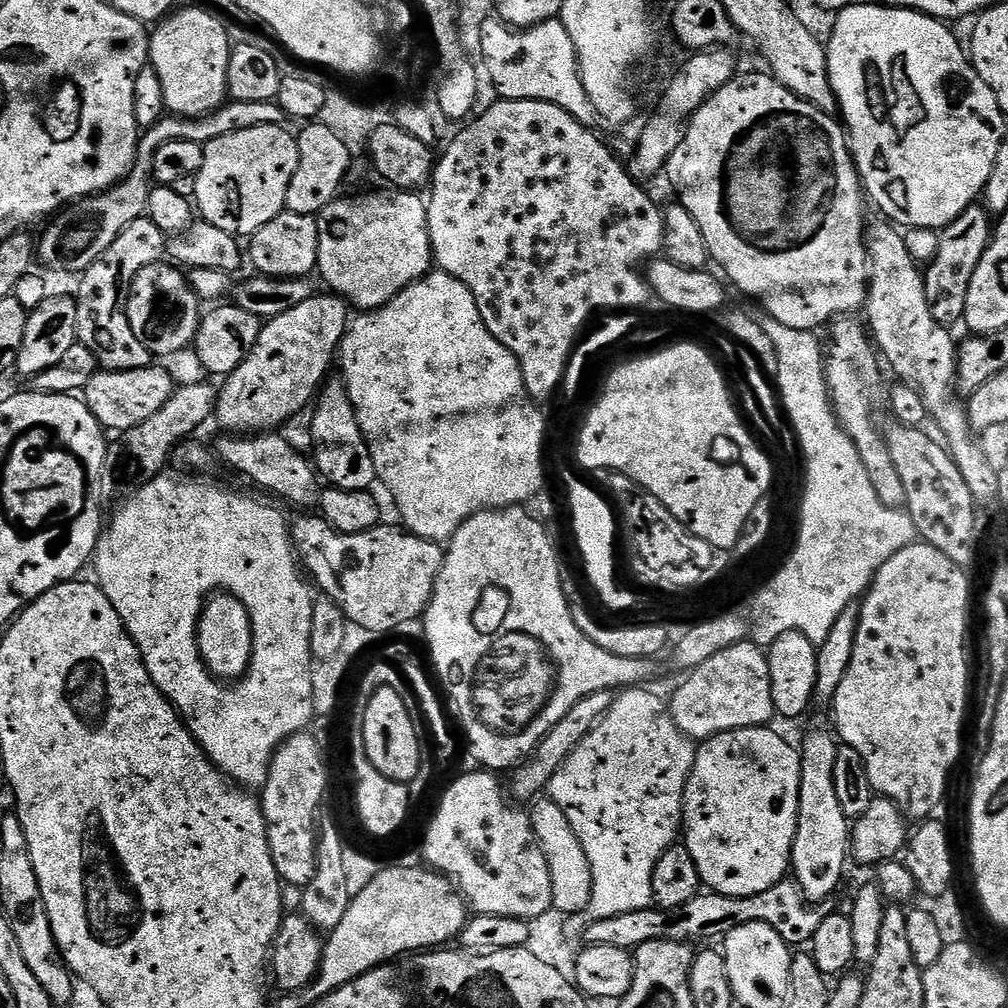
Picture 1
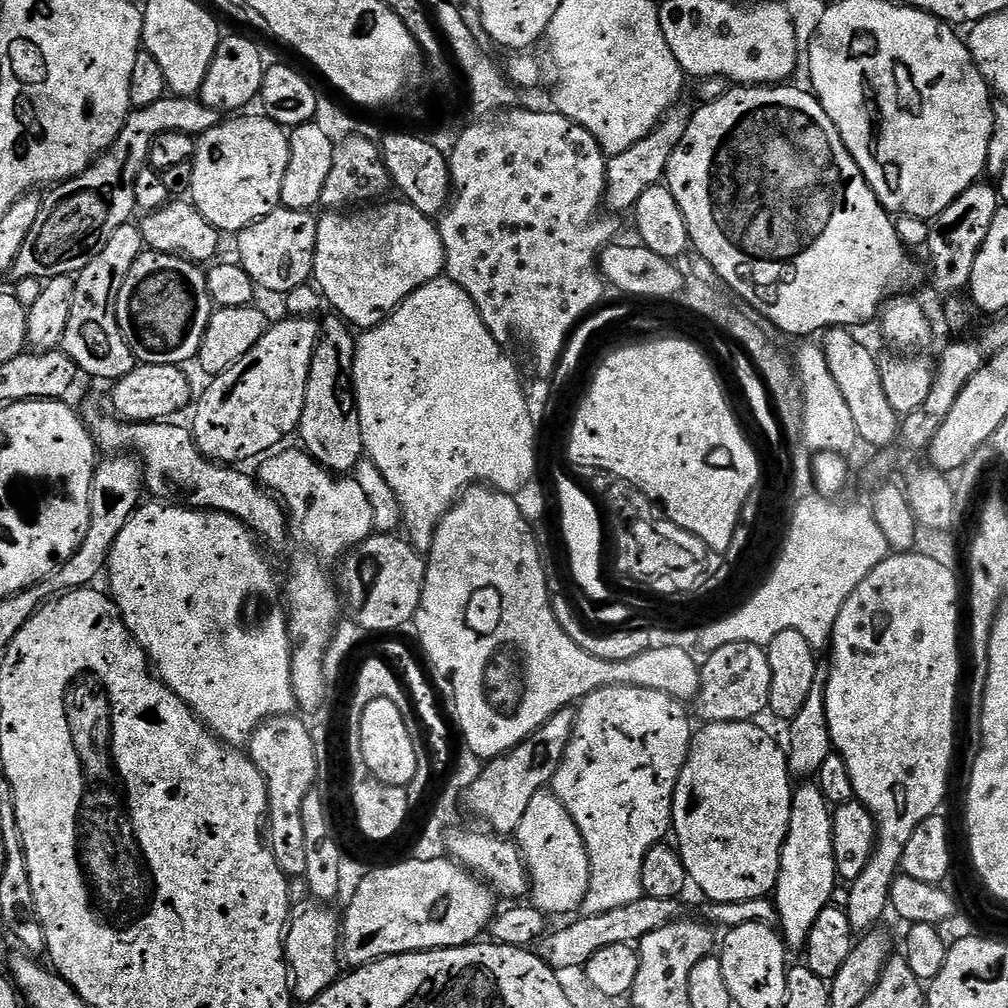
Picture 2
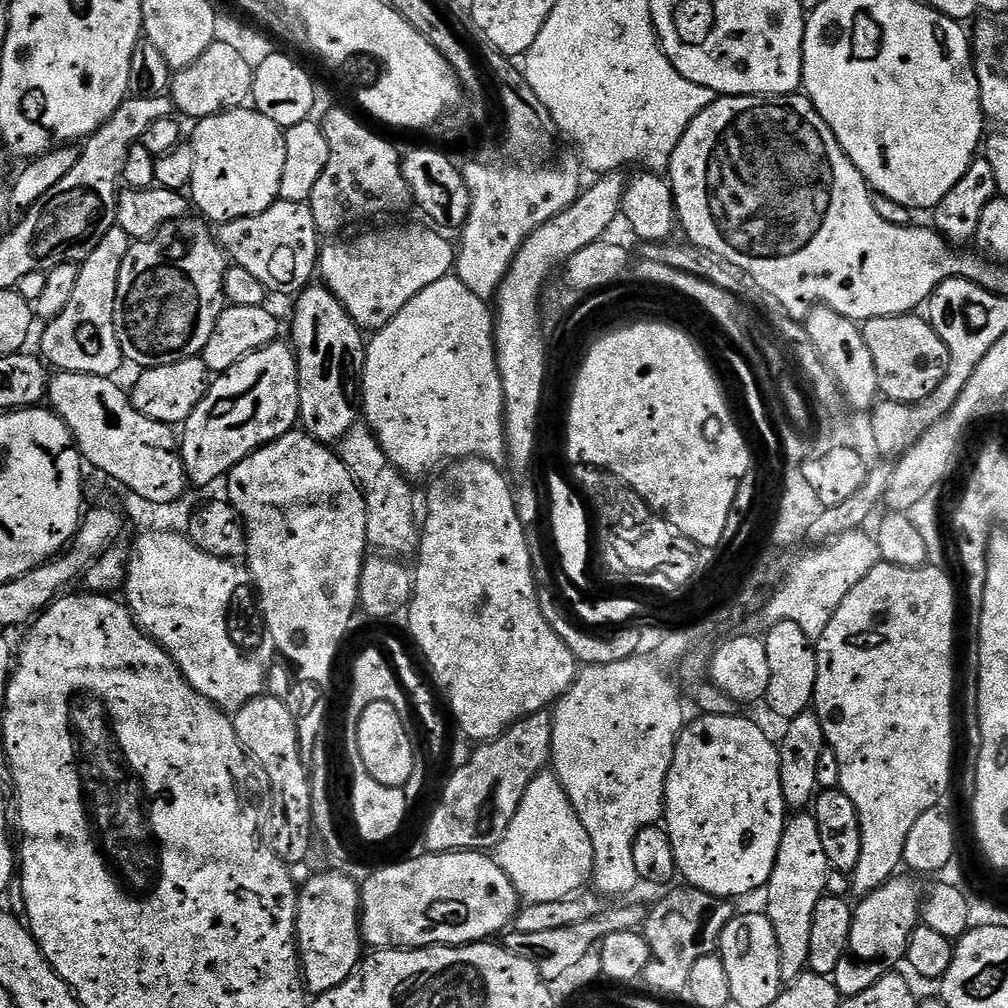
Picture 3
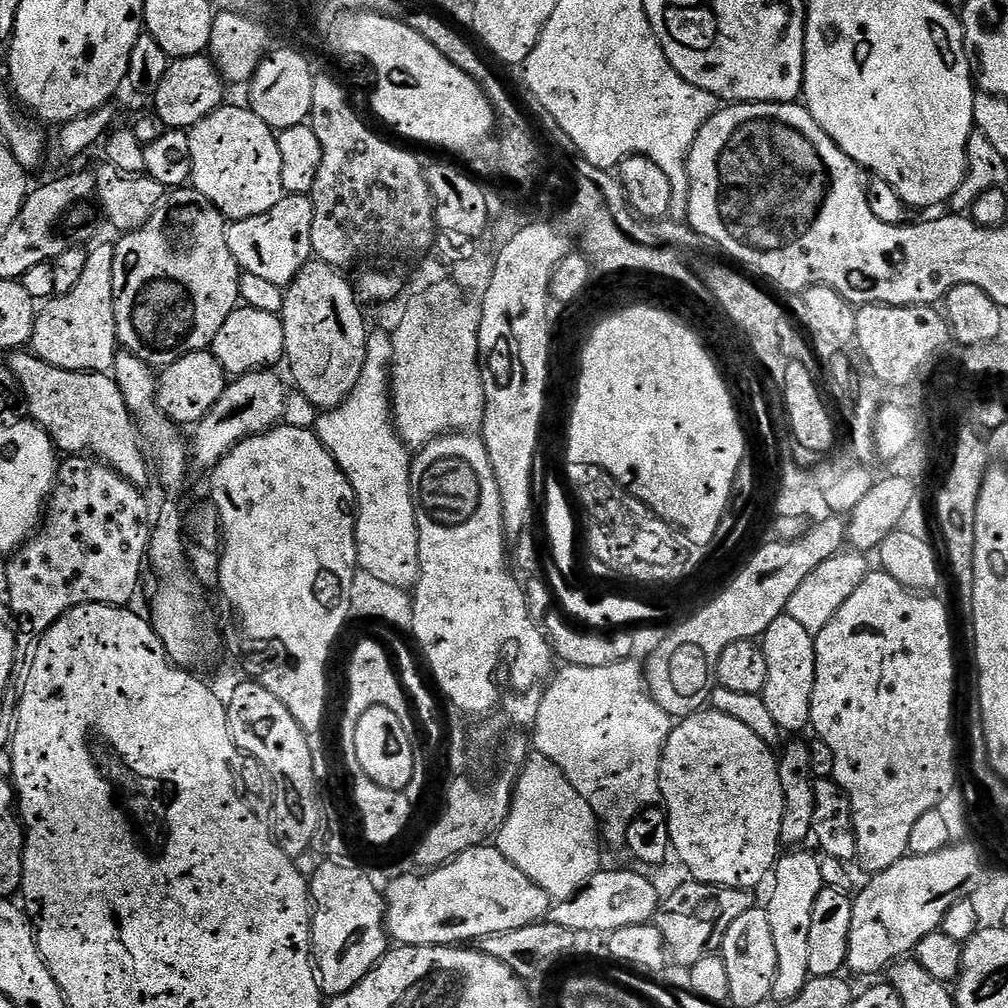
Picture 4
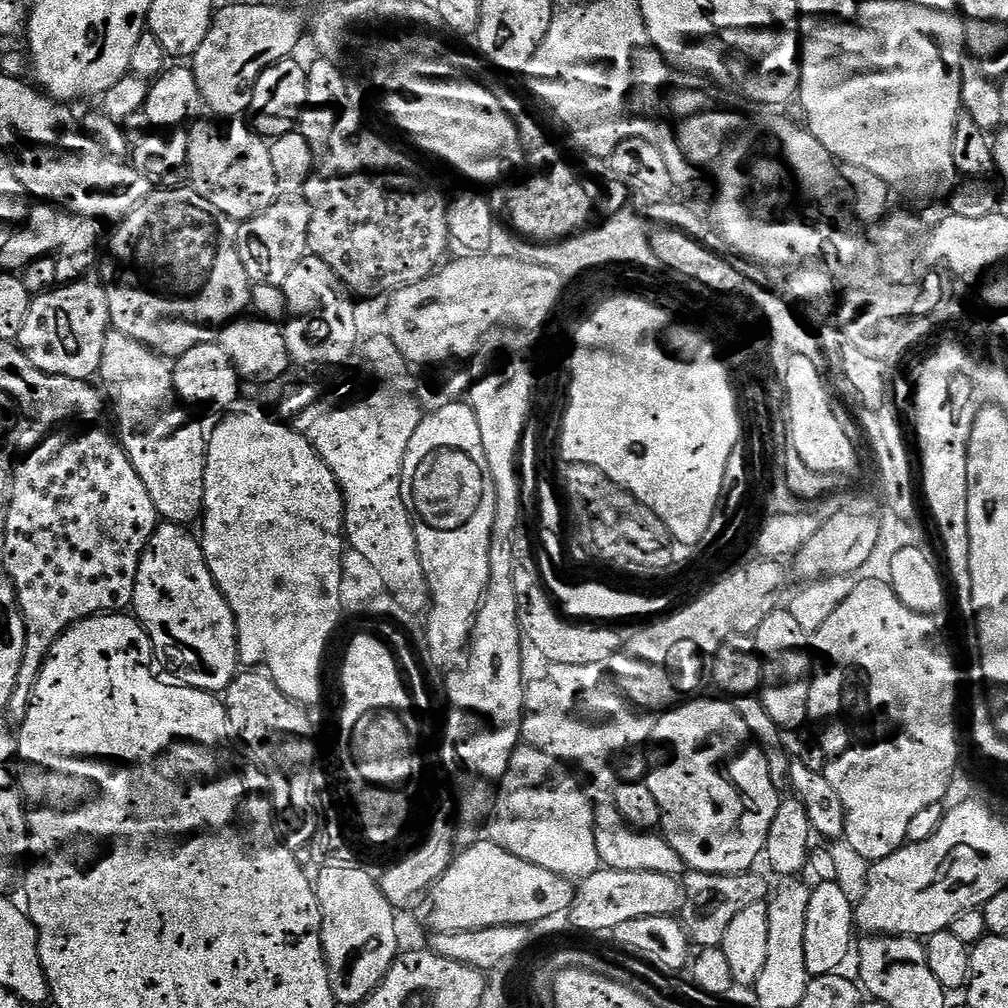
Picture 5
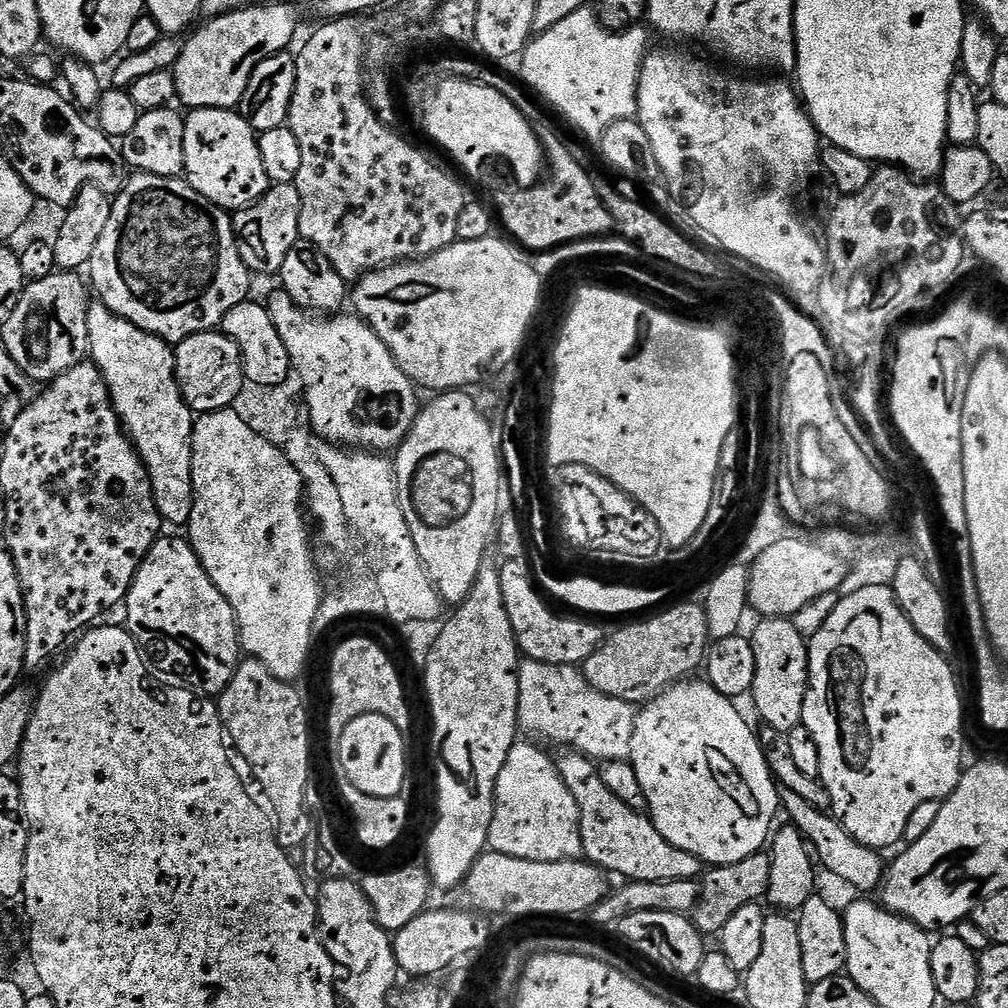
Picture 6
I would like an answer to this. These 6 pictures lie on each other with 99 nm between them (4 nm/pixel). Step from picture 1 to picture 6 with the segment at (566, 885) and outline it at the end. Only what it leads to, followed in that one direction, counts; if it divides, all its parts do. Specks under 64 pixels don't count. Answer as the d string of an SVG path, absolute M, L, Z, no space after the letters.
M517 742L506 758L506 766L502 766L502 774L498 774L488 848L530 862L579 860L584 851L578 802L574 802L574 794L566 790L566 782L562 782L556 769L556 760L536 744Z

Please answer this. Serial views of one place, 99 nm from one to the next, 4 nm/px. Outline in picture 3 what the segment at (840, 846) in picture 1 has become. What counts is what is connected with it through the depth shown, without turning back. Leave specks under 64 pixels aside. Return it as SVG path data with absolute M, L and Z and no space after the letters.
M811 811L793 815L785 823L778 858L766 885L768 908L766 914L774 926L780 951L780 969L785 982L797 980L808 968L810 954L810 926L814 922L814 910L826 894L830 865L826 850L822 850L822 838L818 835L818 822Z

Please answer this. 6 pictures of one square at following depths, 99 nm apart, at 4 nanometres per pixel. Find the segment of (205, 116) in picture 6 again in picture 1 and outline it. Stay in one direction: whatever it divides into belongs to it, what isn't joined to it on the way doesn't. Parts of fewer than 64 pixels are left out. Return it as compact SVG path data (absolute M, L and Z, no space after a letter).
M279 124L270 126L254 126L251 130L238 130L238 134L226 134L222 138L214 138L209 144L204 145L204 157L202 166L196 171L196 195L194 197L195 207L202 215L203 223L218 226L218 230L226 230L231 236L237 238L250 238L259 228L266 226L279 212L285 211L284 203L286 202L286 190L290 190L290 178L294 178L294 170L298 170L298 142L293 133L287 132L287 127Z

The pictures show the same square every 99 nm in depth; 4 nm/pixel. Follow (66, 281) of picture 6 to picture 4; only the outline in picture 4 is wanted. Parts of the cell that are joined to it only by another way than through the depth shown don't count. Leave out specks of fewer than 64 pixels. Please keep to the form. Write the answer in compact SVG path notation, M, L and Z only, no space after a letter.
M100 244L88 252L86 270L78 286L65 296L53 296L37 311L30 341L31 351L39 360L71 372L113 371L118 351L114 322L114 247Z

